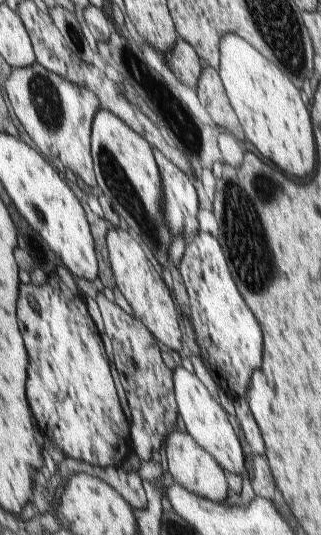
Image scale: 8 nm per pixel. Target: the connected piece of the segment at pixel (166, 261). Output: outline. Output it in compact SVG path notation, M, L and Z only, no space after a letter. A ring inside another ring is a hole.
M101 109L94 117L92 124L92 161L98 189L113 203L113 207L122 217L128 227L140 235L153 258L162 265L163 269L175 267L170 259L170 245L173 237L164 213L162 213L162 181L160 171L156 167L155 157L152 157L150 141L136 132L115 112Z

